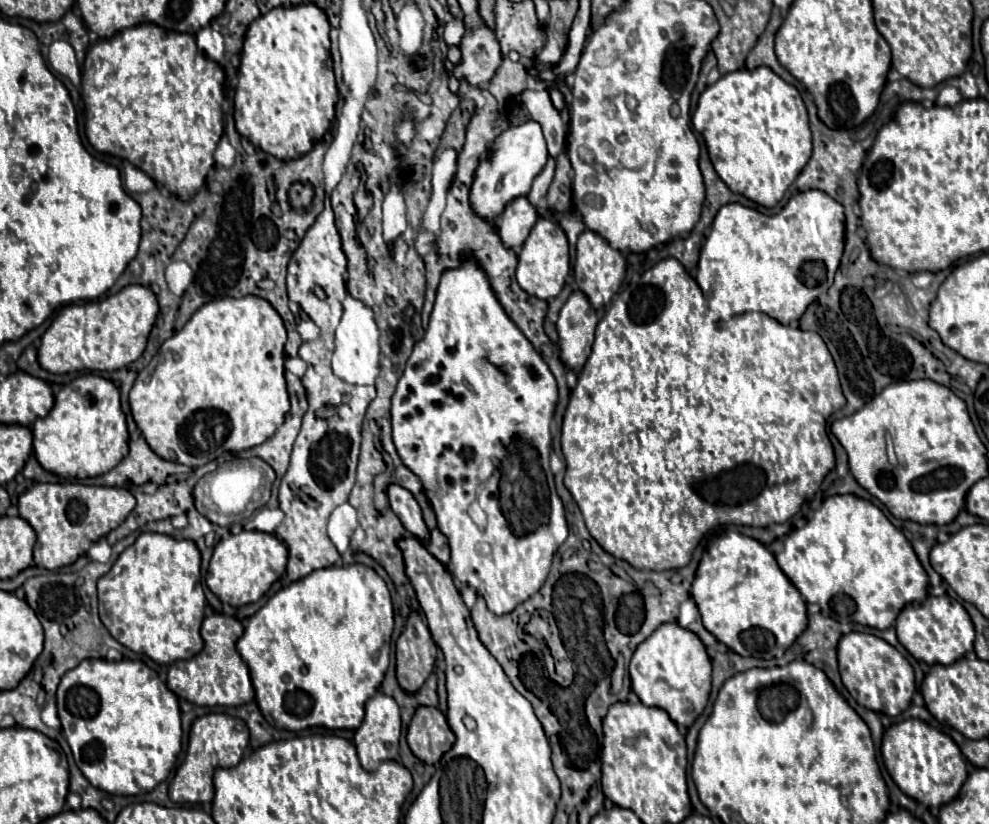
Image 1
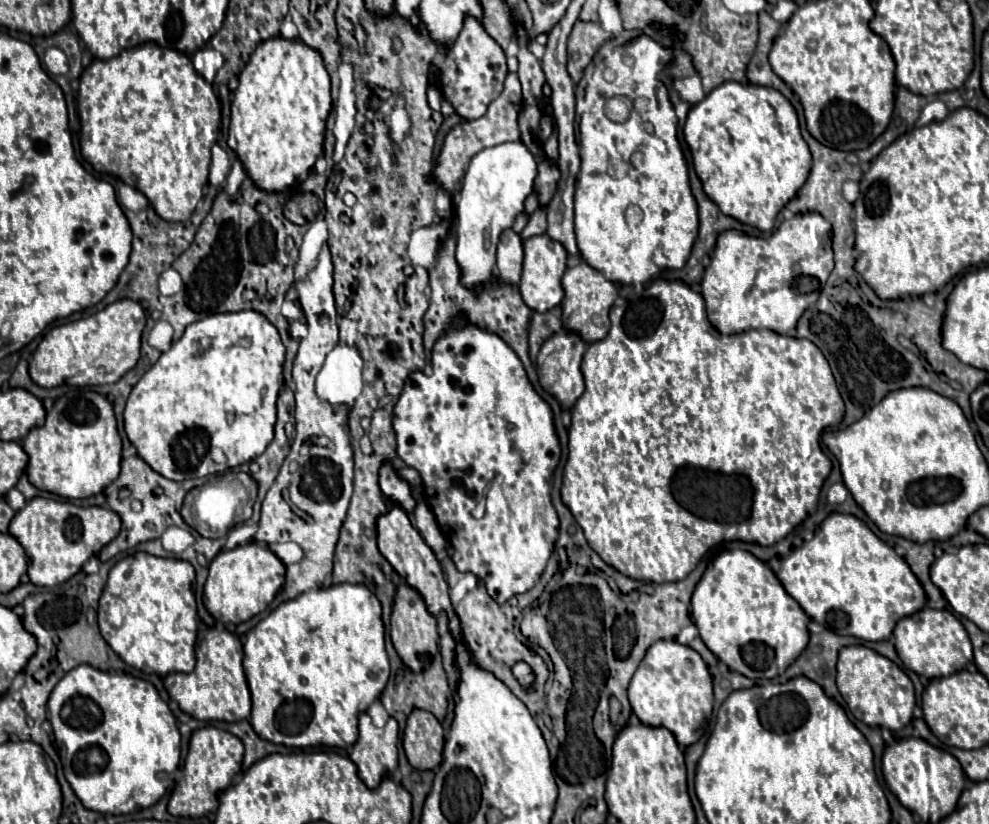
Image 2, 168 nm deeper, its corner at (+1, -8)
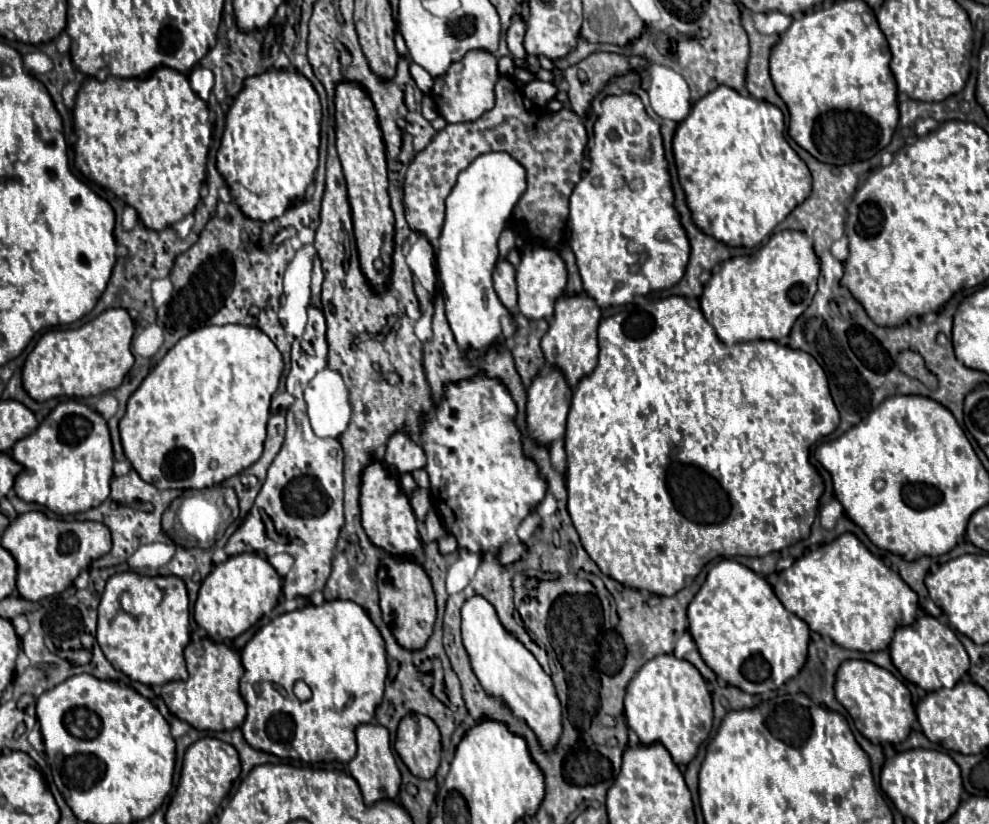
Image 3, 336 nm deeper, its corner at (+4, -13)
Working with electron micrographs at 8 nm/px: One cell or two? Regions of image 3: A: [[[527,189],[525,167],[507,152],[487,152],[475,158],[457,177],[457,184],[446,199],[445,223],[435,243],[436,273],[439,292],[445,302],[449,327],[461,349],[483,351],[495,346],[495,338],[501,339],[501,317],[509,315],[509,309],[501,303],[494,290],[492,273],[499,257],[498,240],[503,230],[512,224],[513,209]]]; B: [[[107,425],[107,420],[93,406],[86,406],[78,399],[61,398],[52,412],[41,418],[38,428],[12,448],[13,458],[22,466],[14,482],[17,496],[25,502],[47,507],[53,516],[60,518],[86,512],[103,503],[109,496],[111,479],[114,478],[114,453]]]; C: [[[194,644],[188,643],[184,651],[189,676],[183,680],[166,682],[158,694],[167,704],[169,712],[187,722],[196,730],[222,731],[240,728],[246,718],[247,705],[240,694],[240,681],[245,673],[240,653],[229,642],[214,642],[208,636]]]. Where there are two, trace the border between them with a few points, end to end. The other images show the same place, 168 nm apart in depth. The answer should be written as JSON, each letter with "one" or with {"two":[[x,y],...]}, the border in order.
{"A":"one","B":"one","C":"one"}

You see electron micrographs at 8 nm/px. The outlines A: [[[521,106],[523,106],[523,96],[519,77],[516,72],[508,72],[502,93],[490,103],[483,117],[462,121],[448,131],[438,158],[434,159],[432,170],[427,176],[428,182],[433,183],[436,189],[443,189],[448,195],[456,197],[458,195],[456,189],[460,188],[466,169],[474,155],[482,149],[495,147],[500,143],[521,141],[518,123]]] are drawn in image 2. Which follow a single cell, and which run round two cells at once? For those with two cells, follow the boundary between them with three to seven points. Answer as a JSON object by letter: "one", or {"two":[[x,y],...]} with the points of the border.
{"A":"one"}

